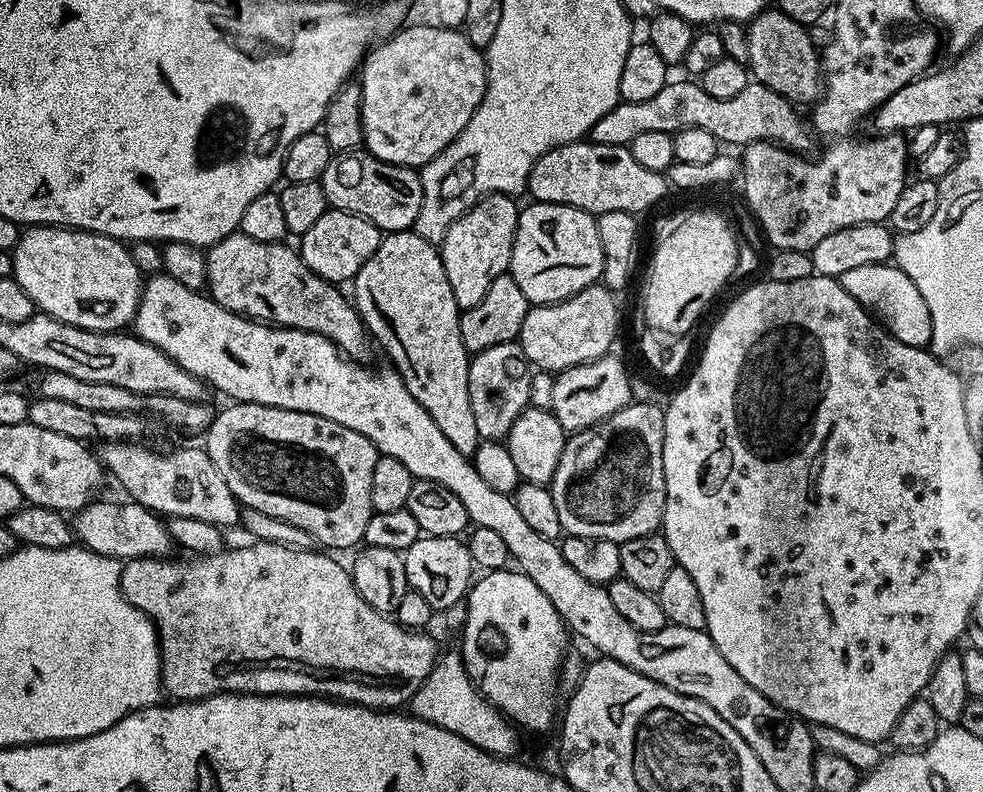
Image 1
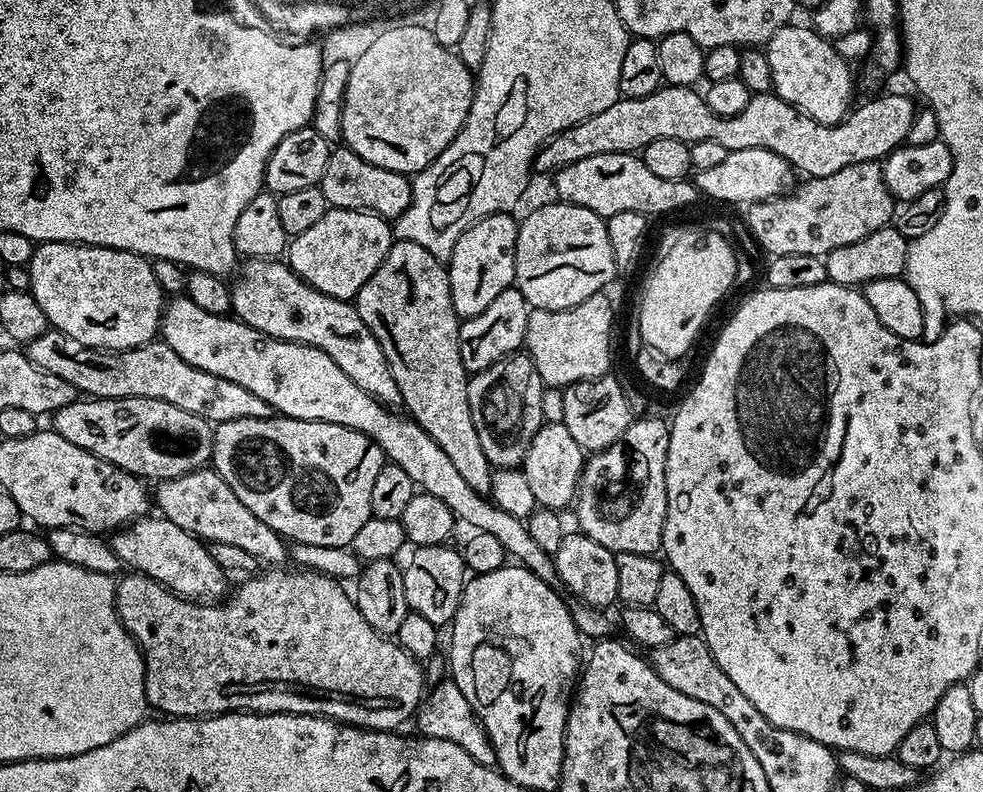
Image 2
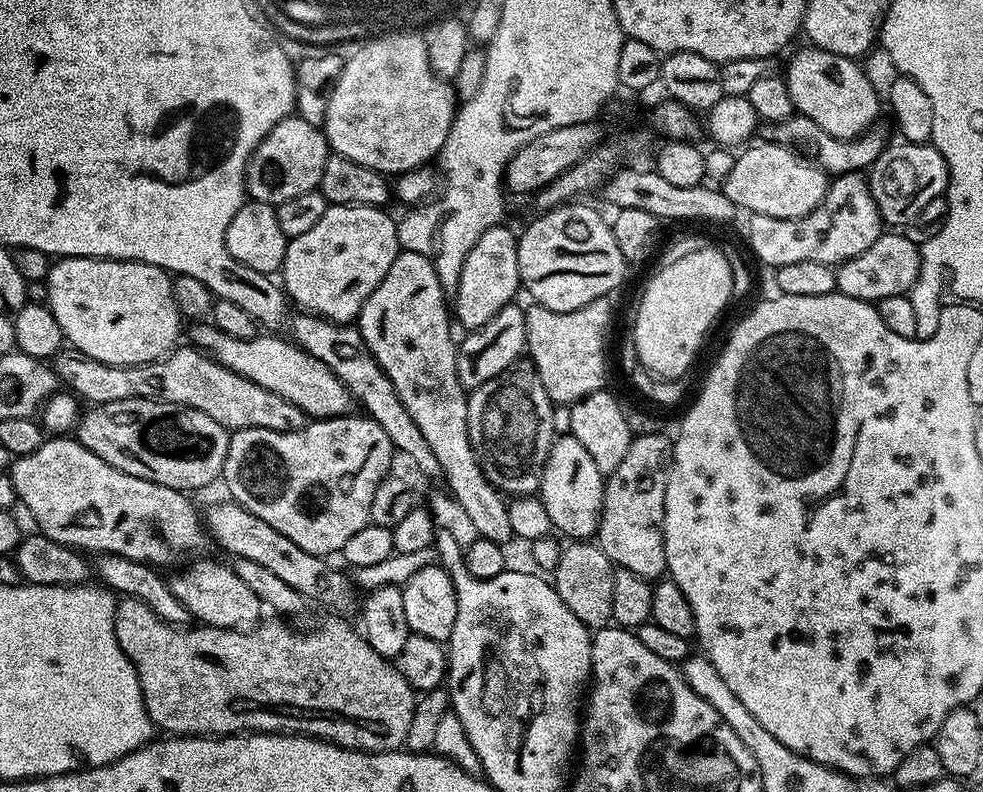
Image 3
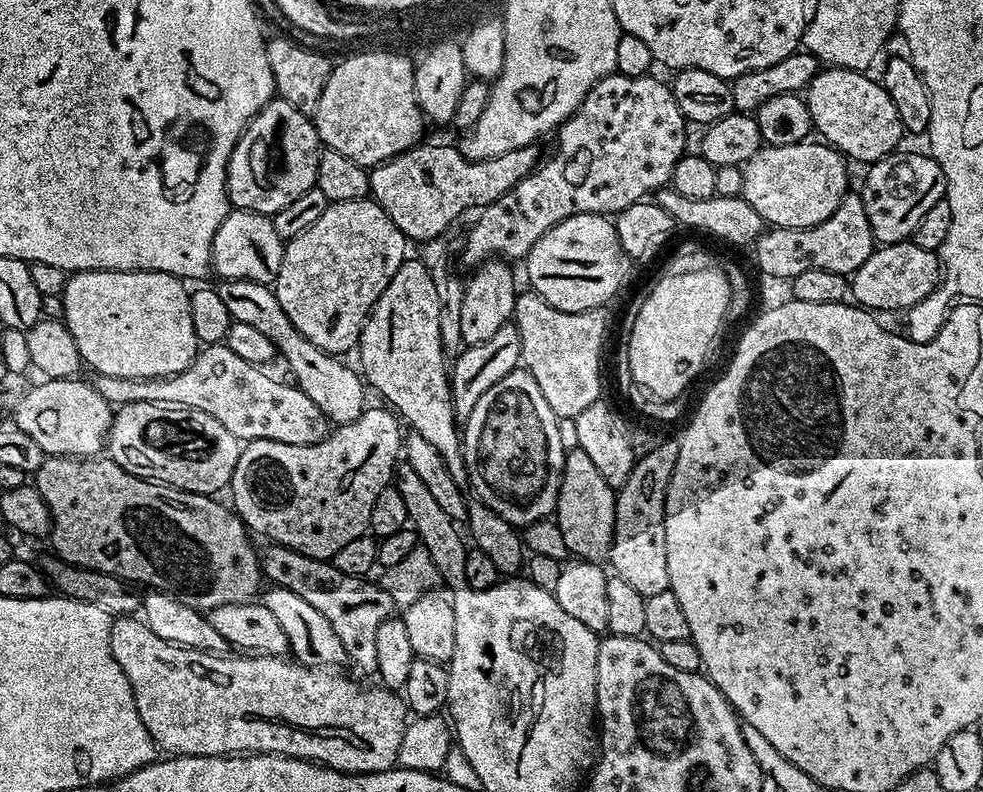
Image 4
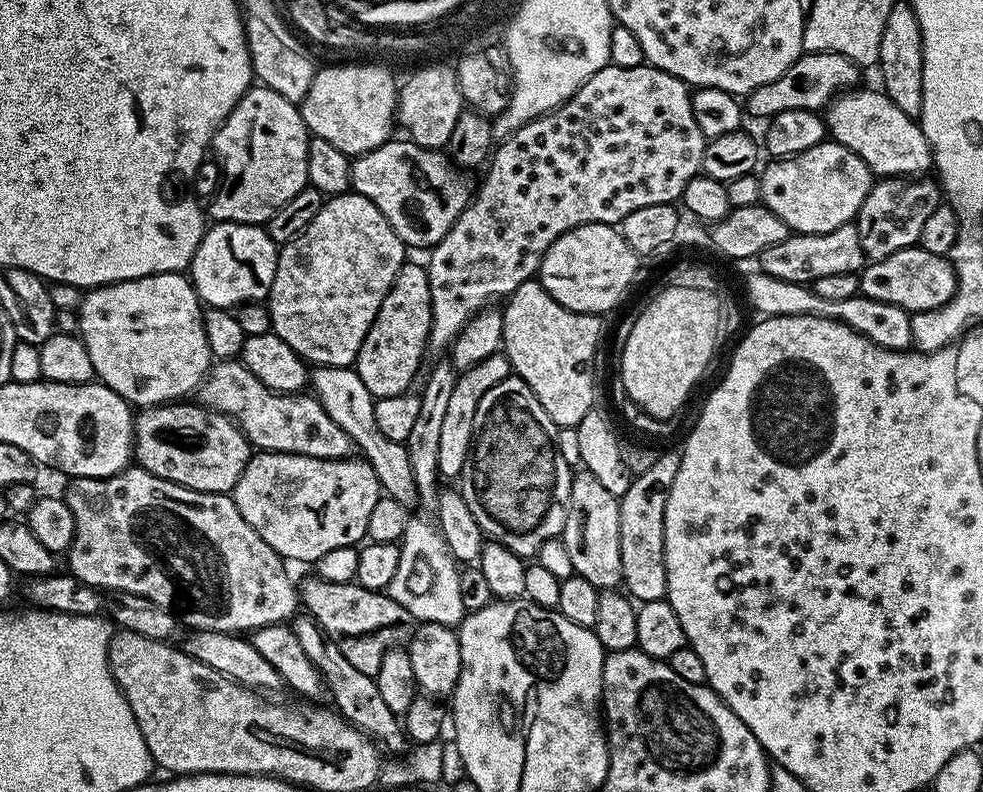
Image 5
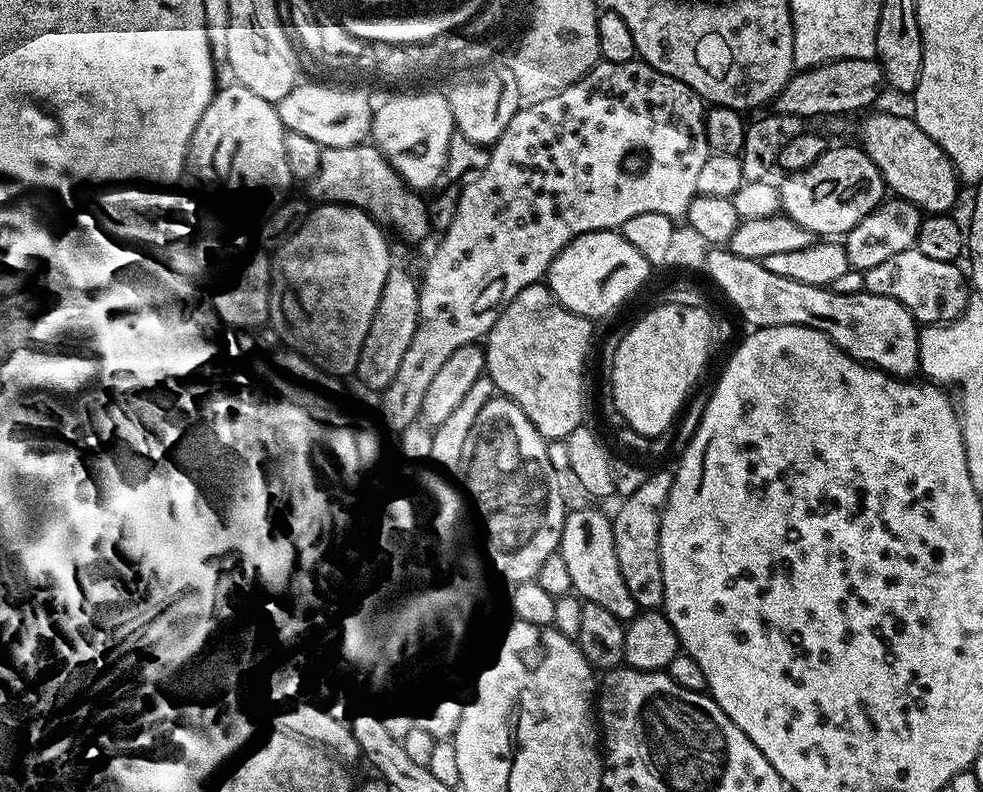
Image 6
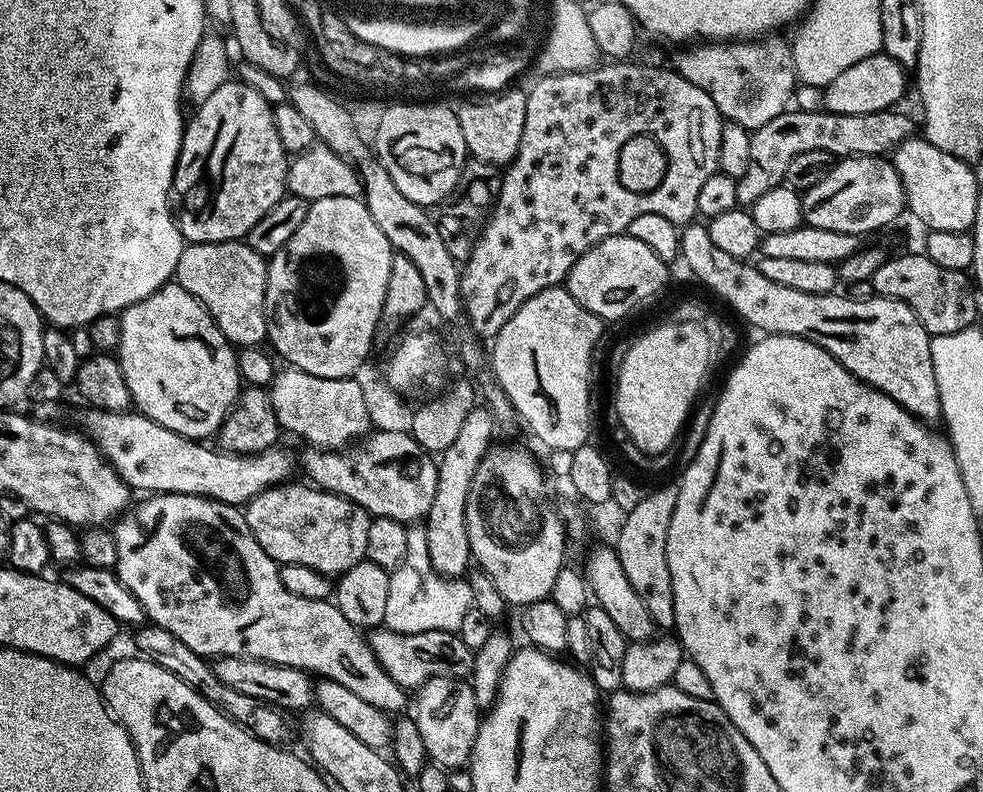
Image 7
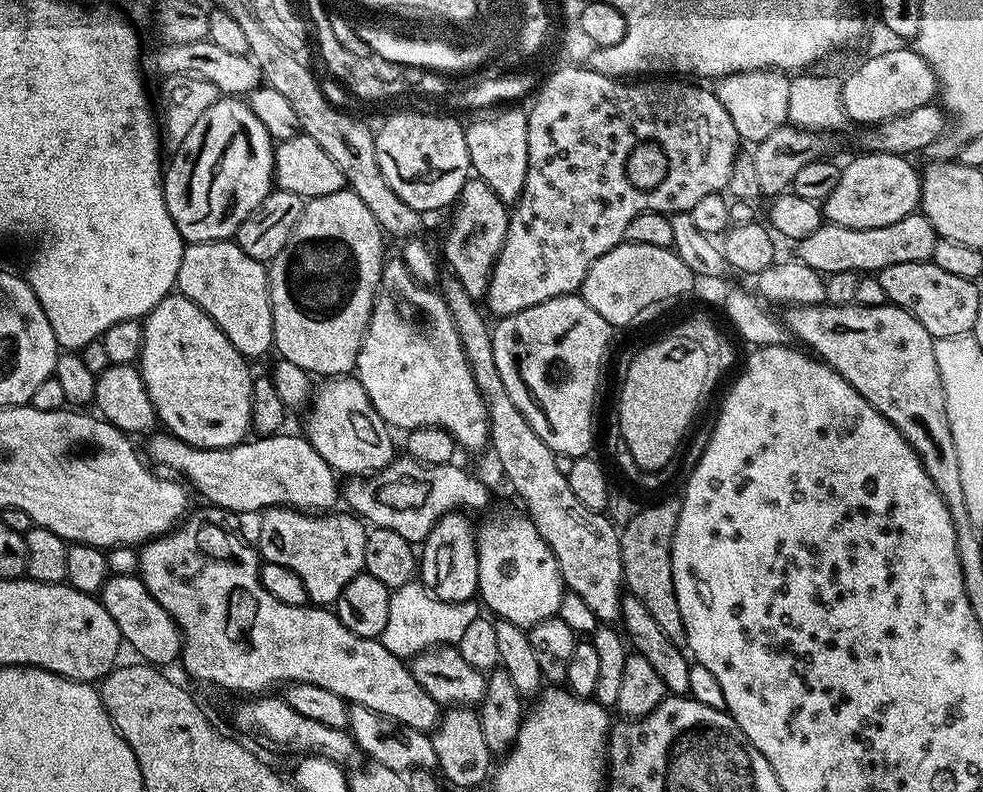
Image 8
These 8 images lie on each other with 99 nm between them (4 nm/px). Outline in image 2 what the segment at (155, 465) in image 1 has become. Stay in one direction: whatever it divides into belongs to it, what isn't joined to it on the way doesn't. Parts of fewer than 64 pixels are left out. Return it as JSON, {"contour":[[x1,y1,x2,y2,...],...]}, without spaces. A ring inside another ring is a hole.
{"contour":[[205,466,178,478,161,480,155,488,154,504,160,507,157,508,159,515,174,522,174,526,182,526,182,530,191,536,199,536,201,540,213,544,227,542,230,546,239,546,249,554,254,554,264,566,280,566,289,559,288,544,284,537,270,530,266,522,250,514,250,510,238,502,238,494,230,490,228,483,218,475,215,468]]}

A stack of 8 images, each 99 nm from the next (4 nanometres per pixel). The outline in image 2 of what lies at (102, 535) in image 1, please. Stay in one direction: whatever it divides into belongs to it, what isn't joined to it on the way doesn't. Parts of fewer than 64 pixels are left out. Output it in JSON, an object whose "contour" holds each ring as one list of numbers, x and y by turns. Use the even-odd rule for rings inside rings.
{"contour":[[145,514,139,520,111,533,110,543,125,569,154,578,186,600,214,604,223,601,229,591,229,577,225,569,214,562,208,544,199,536,191,536,182,530,182,526,174,526,174,522,165,520,159,514]]}

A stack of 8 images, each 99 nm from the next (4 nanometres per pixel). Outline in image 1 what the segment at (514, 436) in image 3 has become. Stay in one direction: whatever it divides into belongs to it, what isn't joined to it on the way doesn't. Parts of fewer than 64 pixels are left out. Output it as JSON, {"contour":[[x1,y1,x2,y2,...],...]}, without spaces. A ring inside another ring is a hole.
{"contour":[[502,342,498,346,490,346,486,350,475,353,468,362,468,385,470,386,470,410,474,410,474,426,478,426,481,441,503,441,521,416,529,407,531,378,533,365,528,363,526,354,519,342]]}

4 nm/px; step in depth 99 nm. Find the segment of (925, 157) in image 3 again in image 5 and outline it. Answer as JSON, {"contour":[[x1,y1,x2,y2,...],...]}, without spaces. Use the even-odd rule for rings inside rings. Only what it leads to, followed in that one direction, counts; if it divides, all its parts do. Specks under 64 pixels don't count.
{"contour":[[885,176,873,183,870,194,866,194,866,202,862,202,859,214,855,218,858,230,858,242,862,242,862,250,869,261,890,258,898,250,906,250,919,245,922,226,926,218,942,202,942,189,935,179,909,178,907,176]]}

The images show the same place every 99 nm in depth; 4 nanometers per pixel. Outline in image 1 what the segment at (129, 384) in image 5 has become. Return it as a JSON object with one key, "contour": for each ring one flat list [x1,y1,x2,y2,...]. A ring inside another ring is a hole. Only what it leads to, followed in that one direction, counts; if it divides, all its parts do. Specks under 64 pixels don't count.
{"contour":[[51,224,28,226,21,231,20,240,11,255,12,276,18,286,30,294,43,315,53,316,70,326,91,332,119,332,135,321,140,305,142,273,131,251,114,237,97,232,81,232,74,228,57,228]]}

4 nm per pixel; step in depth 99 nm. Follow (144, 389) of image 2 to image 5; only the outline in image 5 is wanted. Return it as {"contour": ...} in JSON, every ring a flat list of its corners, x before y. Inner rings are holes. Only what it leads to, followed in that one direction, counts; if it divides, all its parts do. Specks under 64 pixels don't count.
{"contour":[[239,359,216,360,200,381,194,396,211,412,230,417,253,449,327,460,345,459,351,453,348,451,353,451,354,445,346,430,332,421,315,395,270,390,262,386,262,382,258,382,258,378,254,378]]}

